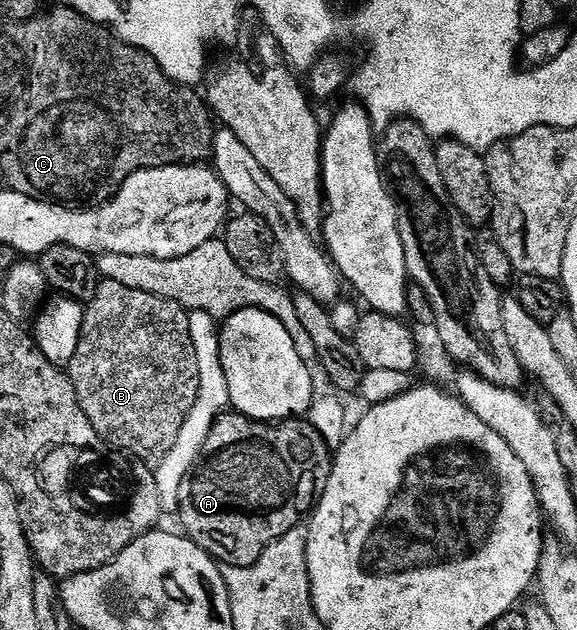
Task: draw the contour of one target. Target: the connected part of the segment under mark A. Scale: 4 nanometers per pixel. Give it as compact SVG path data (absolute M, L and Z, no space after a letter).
M225 412L217 418L216 423L210 428L210 434L206 436L206 442L202 444L200 455L194 460L194 464L186 472L180 486L175 487L176 502L180 505L180 522L183 533L193 542L201 546L211 558L224 566L252 566L260 558L260 553L267 546L274 544L276 539L286 536L286 532L297 529L305 521L306 515L313 509L318 498L318 491L322 483L332 470L334 454L326 444L326 440L306 420L289 418L282 422L253 422L244 414Z

